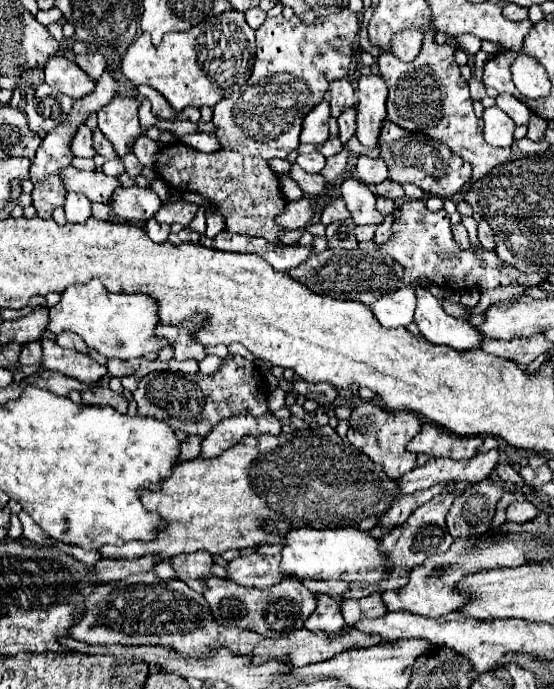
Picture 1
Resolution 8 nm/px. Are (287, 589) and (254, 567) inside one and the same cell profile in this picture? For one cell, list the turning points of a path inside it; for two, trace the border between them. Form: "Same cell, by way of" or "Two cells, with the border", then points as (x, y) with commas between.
Two cells, with the border (227, 579), (231, 580), (233, 583), (239, 584), (241, 587), (264, 589), (279, 584), (286, 576)

